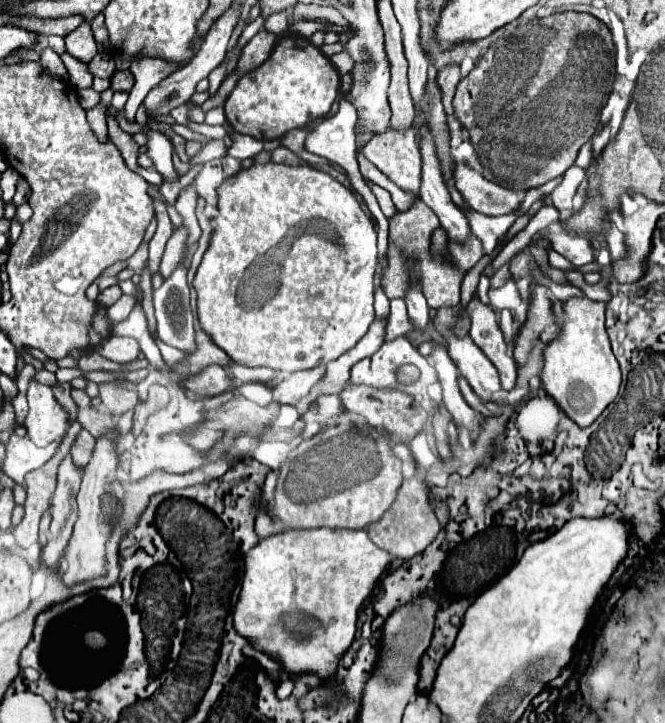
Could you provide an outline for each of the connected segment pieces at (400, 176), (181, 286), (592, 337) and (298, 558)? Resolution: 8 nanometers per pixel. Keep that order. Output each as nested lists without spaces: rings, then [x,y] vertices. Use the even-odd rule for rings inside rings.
[[[388,128],[372,136],[364,148],[364,156],[374,162],[392,182],[418,196],[420,188],[420,154],[414,130]]]
[[[180,264],[174,276],[170,276],[152,294],[158,320],[158,338],[184,352],[196,350],[194,316],[190,310],[190,288],[186,282],[186,270]]]
[[[572,298],[564,304],[564,312],[568,322],[562,324],[562,336],[544,348],[542,384],[572,422],[588,428],[618,396],[622,374],[604,328],[606,304],[590,298]]]
[[[284,530],[274,536],[260,540],[244,556],[244,578],[238,602],[234,606],[234,630],[246,638],[258,652],[272,656],[280,668],[290,674],[314,674],[322,682],[336,674],[338,660],[350,648],[358,612],[368,600],[384,574],[390,572],[390,562],[394,558],[378,548],[366,534],[366,530],[346,532],[346,530]]]

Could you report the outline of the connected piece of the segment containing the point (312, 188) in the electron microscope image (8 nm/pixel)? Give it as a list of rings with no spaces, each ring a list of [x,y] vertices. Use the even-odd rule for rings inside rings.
[[[268,162],[268,164],[254,164],[250,166],[248,170],[240,170],[236,176],[230,176],[224,180],[224,184],[220,186],[220,192],[218,192],[218,218],[216,218],[216,232],[212,234],[212,240],[210,240],[210,248],[206,250],[204,254],[204,260],[198,268],[198,274],[194,278],[194,288],[198,292],[198,318],[200,318],[200,324],[202,328],[210,334],[210,338],[232,358],[236,360],[238,364],[244,364],[244,366],[259,366],[248,368],[270,368],[276,372],[276,378],[270,382],[270,384],[256,384],[256,382],[244,382],[252,384],[252,393],[258,395],[257,408],[259,405],[262,407],[262,411],[258,415],[258,420],[261,420],[261,415],[264,418],[271,419],[272,422],[264,427],[262,432],[268,426],[272,426],[274,432],[280,432],[289,427],[298,429],[298,416],[304,414],[310,408],[308,401],[309,393],[319,384],[326,374],[326,365],[332,360],[336,360],[340,354],[348,352],[350,348],[354,348],[360,338],[364,336],[364,332],[368,332],[368,326],[374,322],[374,286],[372,286],[372,280],[374,280],[374,270],[376,270],[376,230],[370,222],[370,218],[364,214],[364,210],[360,208],[360,204],[356,202],[354,194],[344,186],[340,184],[334,176],[318,170],[318,168],[312,168],[312,166],[286,166],[286,164],[274,164],[274,162]],[[318,366],[324,366],[324,374],[320,376],[320,380],[310,388],[310,392],[306,396],[302,396],[296,404],[282,404],[282,406],[290,405],[295,408],[288,409],[288,416],[279,415],[280,408],[282,406],[272,406],[272,398],[274,398],[274,392],[272,388],[284,380],[286,376],[294,374],[294,372],[302,372],[302,370],[312,370],[312,368],[318,368]]]

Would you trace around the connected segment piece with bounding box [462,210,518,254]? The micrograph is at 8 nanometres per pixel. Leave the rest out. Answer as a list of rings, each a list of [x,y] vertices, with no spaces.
[[[462,210],[464,216],[468,218],[470,226],[472,226],[472,232],[478,236],[478,240],[482,242],[484,246],[484,252],[486,254],[492,254],[494,248],[496,248],[496,242],[500,236],[504,236],[512,222],[518,218],[516,214],[512,216],[484,216],[484,214],[478,214],[474,210]]]

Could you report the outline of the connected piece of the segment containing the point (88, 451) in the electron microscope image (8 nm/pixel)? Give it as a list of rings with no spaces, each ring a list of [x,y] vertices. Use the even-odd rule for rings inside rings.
[[[82,430],[80,436],[76,438],[74,446],[72,446],[72,462],[74,462],[76,468],[80,468],[82,472],[84,472],[84,468],[86,468],[86,464],[90,462],[90,456],[92,456],[92,452],[94,452],[94,444],[96,444],[94,436],[92,436],[88,430]]]

